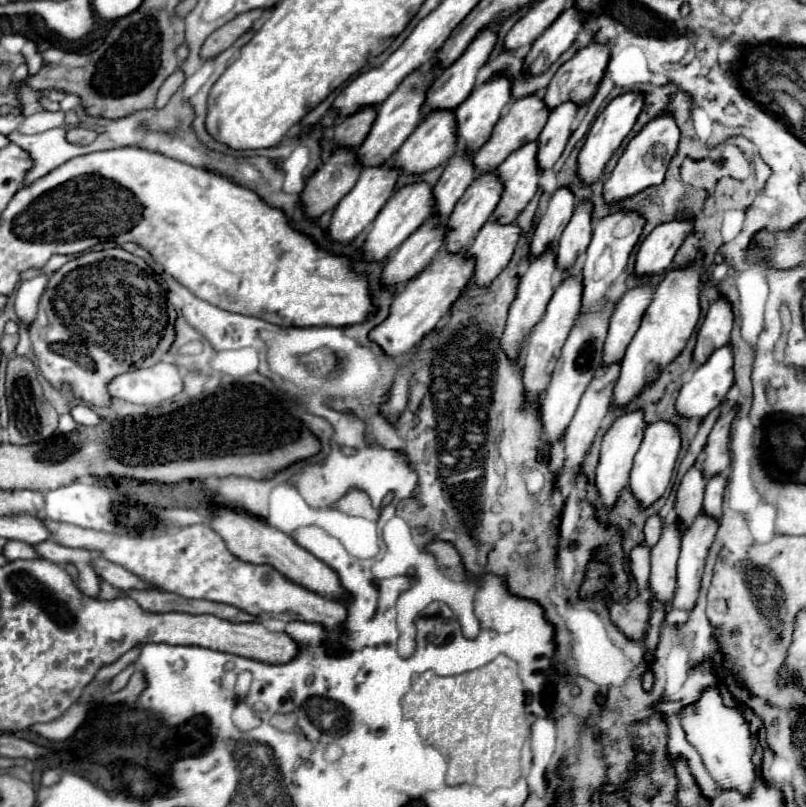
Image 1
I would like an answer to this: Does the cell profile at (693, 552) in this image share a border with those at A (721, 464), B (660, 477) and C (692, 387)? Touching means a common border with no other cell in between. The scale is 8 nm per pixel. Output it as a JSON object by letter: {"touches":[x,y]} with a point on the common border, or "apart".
{"A":"apart","B":"apart","C":"apart"}

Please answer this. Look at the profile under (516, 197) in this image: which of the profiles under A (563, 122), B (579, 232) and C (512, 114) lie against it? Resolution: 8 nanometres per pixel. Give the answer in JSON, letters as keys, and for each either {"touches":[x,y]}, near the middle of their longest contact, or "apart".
{"A":{"touches":[536,158]},"B":"apart","C":{"touches":[513,152]}}

